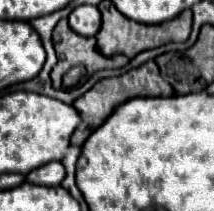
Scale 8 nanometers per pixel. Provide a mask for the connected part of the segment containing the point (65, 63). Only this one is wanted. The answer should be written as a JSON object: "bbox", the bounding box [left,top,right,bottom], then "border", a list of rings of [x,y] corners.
{"bbox":[51,20,127,88],"border":[[[59,20],[55,30],[53,30],[53,44],[55,44],[55,52],[57,52],[57,64],[51,72],[51,80],[55,88],[61,88],[61,76],[71,68],[71,66],[85,66],[87,74],[93,74],[97,70],[105,70],[105,68],[121,68],[123,64],[127,64],[125,56],[113,56],[107,58],[97,50],[95,38],[83,38],[79,34],[75,34],[67,20]]]}

